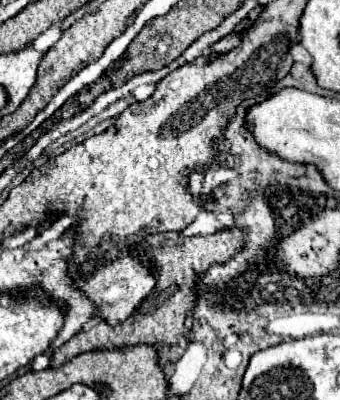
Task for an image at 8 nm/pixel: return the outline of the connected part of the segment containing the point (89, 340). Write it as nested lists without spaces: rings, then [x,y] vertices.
[[[238,227],[224,229],[214,235],[204,235],[204,237],[184,237],[180,233],[154,233],[154,235],[144,237],[140,249],[152,257],[152,265],[160,271],[158,285],[124,323],[116,327],[108,323],[94,325],[88,331],[80,331],[76,337],[72,337],[72,341],[56,349],[52,353],[52,367],[58,367],[86,351],[126,347],[126,345],[138,345],[138,343],[156,347],[160,353],[160,363],[164,365],[178,361],[190,343],[184,321],[192,317],[192,311],[200,297],[200,293],[194,291],[194,285],[200,283],[202,275],[212,265],[222,265],[230,261],[244,245],[246,245],[246,233]]]

